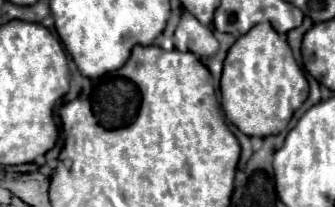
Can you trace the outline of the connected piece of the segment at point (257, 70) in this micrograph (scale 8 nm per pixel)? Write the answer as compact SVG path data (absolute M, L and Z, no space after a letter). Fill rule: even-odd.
M260 22L228 50L220 92L228 120L246 136L272 136L288 126L292 114L308 98L308 80L296 64L284 36L280 36L270 22Z

